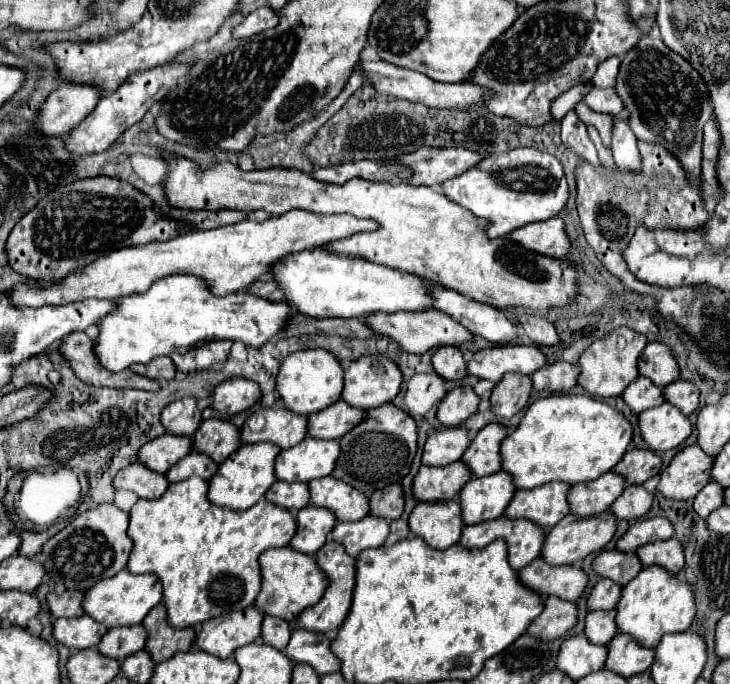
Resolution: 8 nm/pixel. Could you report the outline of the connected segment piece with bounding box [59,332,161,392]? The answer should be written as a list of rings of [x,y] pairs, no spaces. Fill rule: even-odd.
[[[73,332],[65,336],[59,350],[71,362],[75,374],[87,384],[109,386],[109,388],[137,388],[147,392],[161,390],[161,384],[157,380],[139,376],[129,368],[121,372],[109,372],[107,368],[103,368],[95,354],[95,342],[89,340],[85,332]]]

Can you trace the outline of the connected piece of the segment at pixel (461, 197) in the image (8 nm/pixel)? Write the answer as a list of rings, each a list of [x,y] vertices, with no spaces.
[[[515,148],[503,154],[489,154],[477,168],[447,180],[443,192],[479,218],[491,220],[489,236],[507,236],[525,224],[555,218],[569,198],[563,164],[549,152],[537,148]]]

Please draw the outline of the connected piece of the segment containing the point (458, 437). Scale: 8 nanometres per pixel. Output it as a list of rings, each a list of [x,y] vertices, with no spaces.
[[[445,428],[427,438],[421,464],[425,466],[447,466],[457,462],[469,446],[469,434],[465,428]]]

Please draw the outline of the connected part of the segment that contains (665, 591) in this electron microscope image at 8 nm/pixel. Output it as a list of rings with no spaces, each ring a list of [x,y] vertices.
[[[657,566],[643,568],[627,586],[623,586],[621,598],[615,610],[617,610],[617,616],[615,616],[617,630],[621,634],[629,634],[643,648],[655,648],[663,634],[689,630],[695,616],[691,588]]]

